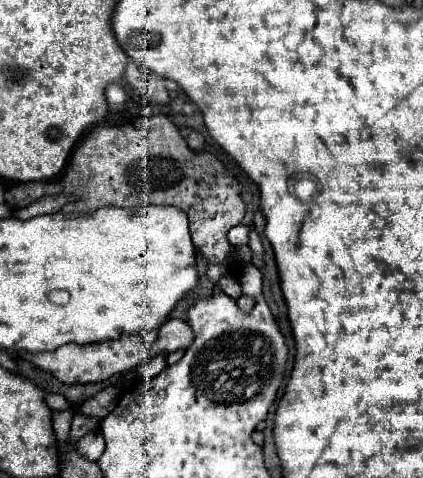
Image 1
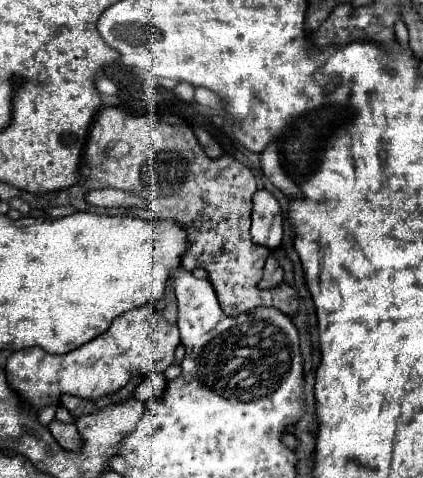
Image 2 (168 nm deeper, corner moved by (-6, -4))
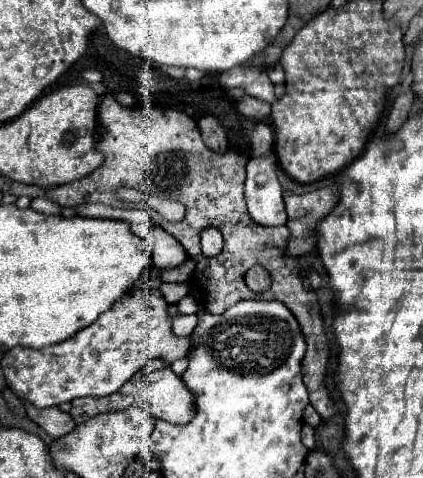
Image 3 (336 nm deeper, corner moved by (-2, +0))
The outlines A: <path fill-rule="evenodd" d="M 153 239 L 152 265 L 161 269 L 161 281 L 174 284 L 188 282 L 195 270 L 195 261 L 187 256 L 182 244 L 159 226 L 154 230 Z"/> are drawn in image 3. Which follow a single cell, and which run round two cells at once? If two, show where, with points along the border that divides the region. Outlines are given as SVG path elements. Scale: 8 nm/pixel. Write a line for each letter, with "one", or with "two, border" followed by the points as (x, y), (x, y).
A: two, border (188, 257), (176, 266), (163, 267), (161, 269)

